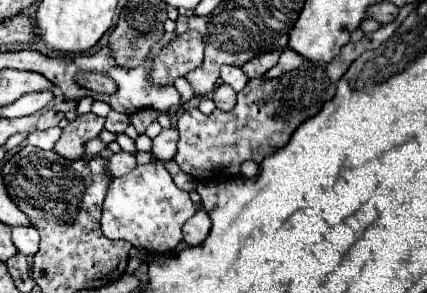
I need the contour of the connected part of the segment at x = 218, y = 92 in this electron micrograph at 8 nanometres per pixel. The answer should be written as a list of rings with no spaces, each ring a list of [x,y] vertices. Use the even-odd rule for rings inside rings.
[[[221,84],[221,86],[217,86],[217,88],[215,88],[215,92],[213,92],[213,102],[217,104],[217,108],[219,108],[219,110],[229,112],[229,110],[233,110],[233,108],[235,108],[237,92],[235,92],[235,90],[231,90],[231,86]]]

